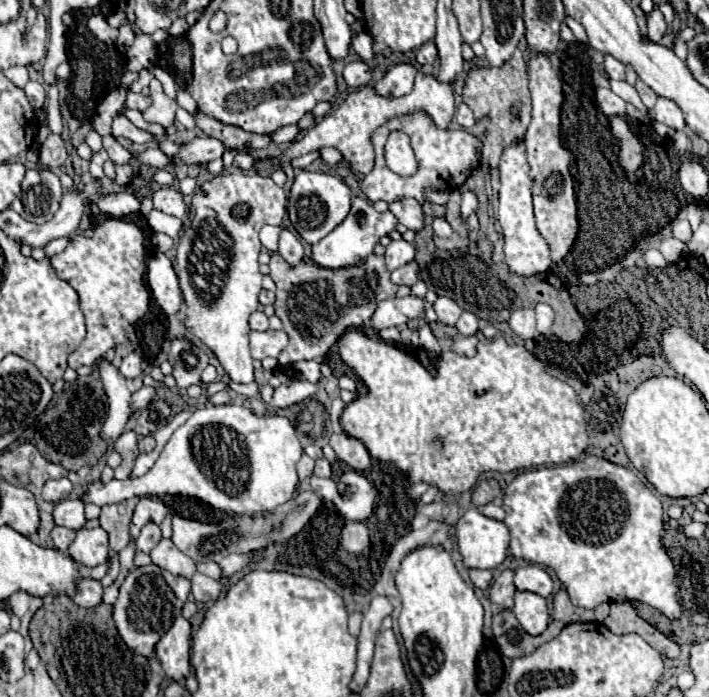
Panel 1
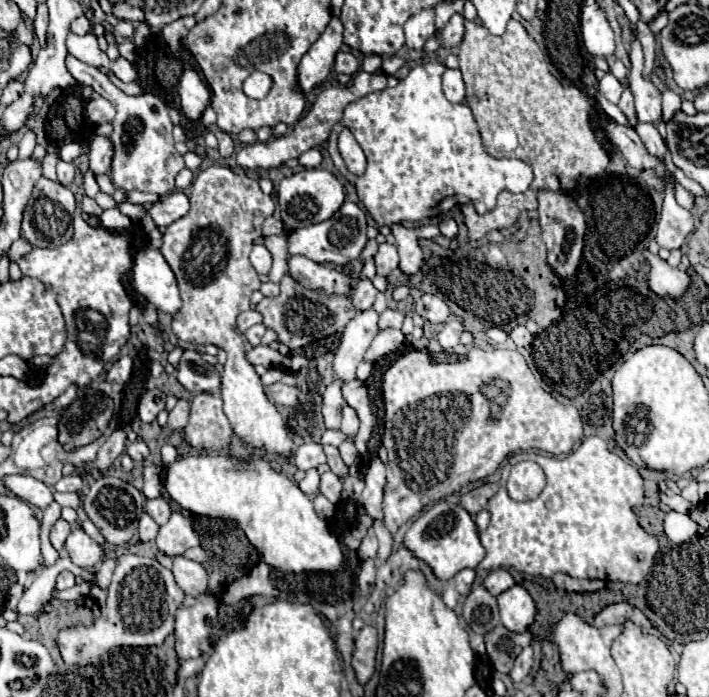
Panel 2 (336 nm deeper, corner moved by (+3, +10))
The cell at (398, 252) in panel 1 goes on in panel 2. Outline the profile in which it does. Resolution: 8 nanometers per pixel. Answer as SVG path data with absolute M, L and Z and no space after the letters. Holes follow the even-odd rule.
M382 243L378 247L378 253L374 255L374 263L376 263L376 273L378 275L390 275L392 269L398 267L398 251L396 245L390 243Z

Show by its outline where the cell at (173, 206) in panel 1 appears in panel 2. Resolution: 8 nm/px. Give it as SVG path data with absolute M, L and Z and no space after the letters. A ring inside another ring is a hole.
M170 193L166 197L162 197L160 201L156 201L152 207L150 207L150 215L154 219L154 223L158 225L158 229L164 229L168 227L170 223L174 223L176 219L184 217L190 209L190 201L184 193Z

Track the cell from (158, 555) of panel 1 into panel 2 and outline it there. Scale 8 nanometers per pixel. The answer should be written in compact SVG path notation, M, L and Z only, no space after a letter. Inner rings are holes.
M174 557L174 567L172 567L176 583L182 587L186 595L198 597L206 593L208 587L208 573L204 567L196 561L188 561L184 557Z

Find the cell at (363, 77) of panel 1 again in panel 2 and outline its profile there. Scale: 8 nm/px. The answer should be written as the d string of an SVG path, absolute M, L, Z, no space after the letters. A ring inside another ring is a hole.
M340 51L336 55L336 61L334 61L334 71L336 73L346 73L346 75L354 75L358 71L358 61L352 53L348 51Z

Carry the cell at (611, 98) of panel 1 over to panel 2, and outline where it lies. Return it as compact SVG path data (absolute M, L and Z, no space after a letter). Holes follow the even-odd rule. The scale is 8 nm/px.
M606 73L604 77L602 77L602 81L598 83L598 89L600 89L600 93L610 101L610 103L618 103L620 101L620 95L622 95L622 85L620 85L620 81L612 75L612 73Z

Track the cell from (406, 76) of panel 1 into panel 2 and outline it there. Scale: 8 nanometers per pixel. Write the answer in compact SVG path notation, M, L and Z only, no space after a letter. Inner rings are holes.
M426 7L406 21L406 25L404 25L406 47L420 51L424 41L432 33L434 33L434 7Z

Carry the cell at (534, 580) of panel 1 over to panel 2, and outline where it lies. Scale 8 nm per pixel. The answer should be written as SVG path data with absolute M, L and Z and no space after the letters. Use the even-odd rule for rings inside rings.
M496 569L496 571L490 571L482 583L494 597L498 597L502 591L510 589L514 585L514 579L512 575L506 571L506 569Z

